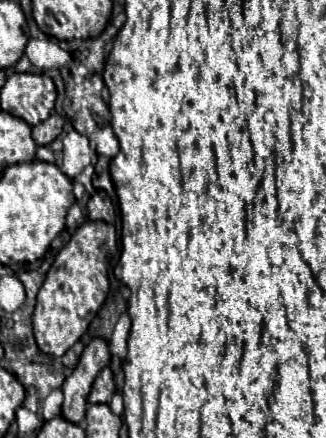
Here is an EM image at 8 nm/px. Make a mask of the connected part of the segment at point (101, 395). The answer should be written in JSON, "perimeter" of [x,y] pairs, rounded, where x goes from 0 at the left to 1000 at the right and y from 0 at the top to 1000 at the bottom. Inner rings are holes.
{"perimeter":[[[316,840],[304,849],[304,858],[291,863],[291,872],[285,872],[285,890],[273,900],[273,918],[279,922],[304,922],[304,918],[328,922],[347,909],[347,900],[353,900],[347,849],[340,849],[340,840]]]}

